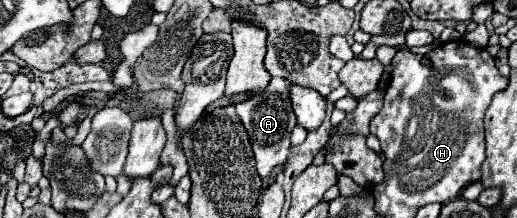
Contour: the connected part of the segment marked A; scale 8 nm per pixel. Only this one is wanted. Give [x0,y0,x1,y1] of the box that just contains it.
[236,78,296,178]

